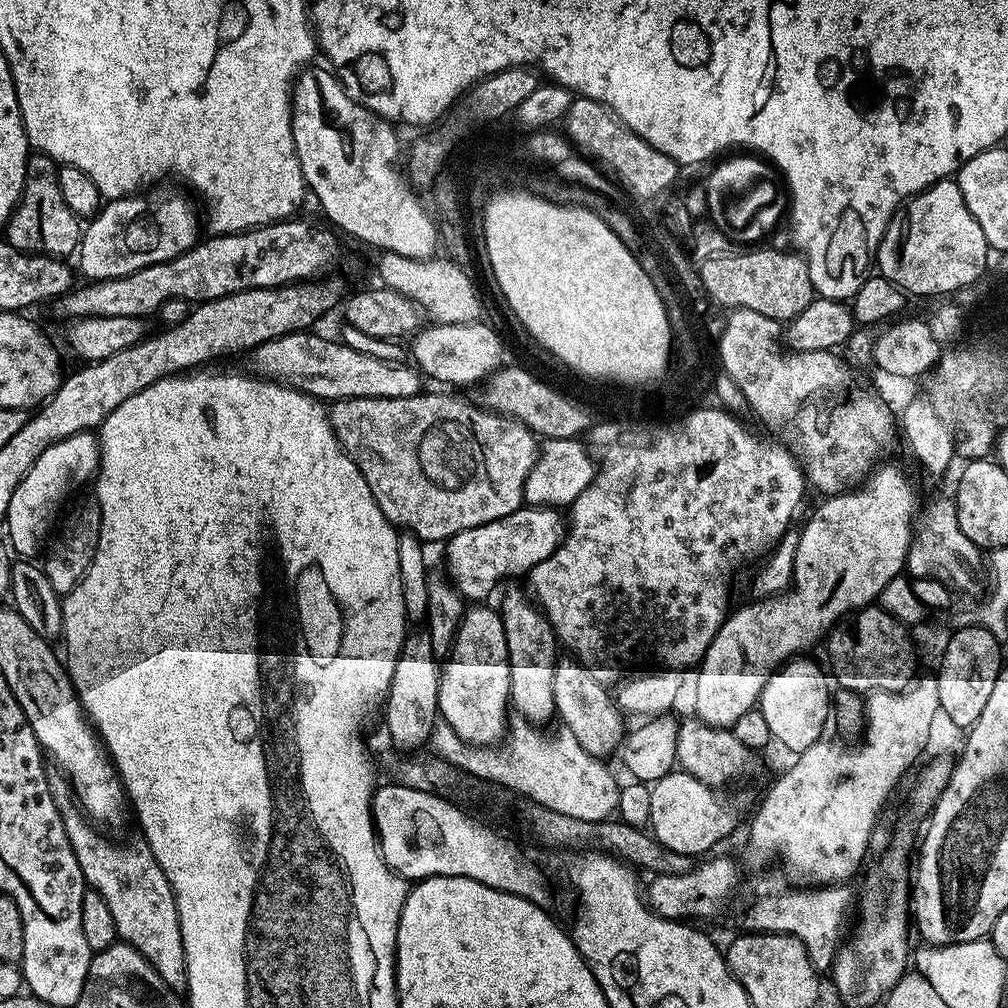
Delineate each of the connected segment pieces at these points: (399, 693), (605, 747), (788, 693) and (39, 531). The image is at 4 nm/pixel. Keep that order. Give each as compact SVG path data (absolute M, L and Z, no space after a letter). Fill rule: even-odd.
M409 631L394 666L394 678L388 687L386 705L382 710L384 724L388 727L393 742L397 744L393 744L397 749L420 750L427 745L434 726L440 720L438 686L441 667L441 661L434 654L427 631Z
M575 658L561 659L554 670L554 706L556 716L563 727L578 738L582 750L592 756L608 758L615 753L624 741L626 727L625 717L614 707L614 696L611 691L600 685L600 680L595 676L589 665L580 663Z
M794 658L773 672L763 687L758 705L773 739L792 754L804 752L823 737L822 730L832 710L832 690L828 688L827 673L824 674L816 663L804 659L808 658Z
M95 431L79 432L70 438L54 442L54 446L46 446L46 450L38 454L34 466L30 466L30 470L22 478L22 482L18 482L14 494L10 494L10 506L6 517L8 523L6 540L11 551L20 558L35 557L35 552L41 551L46 537L53 531L54 521L61 511L60 503L75 488L82 487L87 480L88 483L95 481L99 470L100 441ZM44 535L46 535L45 540ZM40 543L42 543L41 548Z

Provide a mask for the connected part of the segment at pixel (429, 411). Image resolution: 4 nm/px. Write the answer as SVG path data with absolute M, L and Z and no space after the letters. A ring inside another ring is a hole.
M425 391L421 395L410 398L350 398L349 400L335 401L328 408L328 421L338 442L344 448L344 453L356 463L362 478L366 478L382 514L397 529L411 532L422 542L429 542L428 540L447 542L451 536L462 530L470 530L474 526L482 526L486 522L506 518L506 514L514 514L514 510L518 510L524 504L524 483L538 459L538 437L524 424L519 424L517 420L512 420L508 416L501 416L499 412L489 412L479 403L471 404L470 401L460 397L463 395L447 396L444 393L447 391L436 391L440 392Z

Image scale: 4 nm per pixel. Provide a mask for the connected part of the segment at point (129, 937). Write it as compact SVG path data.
M49 775L48 785L54 806L58 806L60 811L66 838L70 838L74 858L78 858L85 885L106 898L106 906L110 906L110 914L114 918L117 937L123 943L134 946L134 950L138 950L138 954L142 954L142 958L146 958L146 962L150 962L150 966L158 970L158 978L162 978L166 986L183 993L188 987L186 950L182 946L182 926L174 890L162 866L158 866L154 854L143 842L115 844L114 841L107 840L103 836L105 833L84 815L74 799L72 785L63 775Z

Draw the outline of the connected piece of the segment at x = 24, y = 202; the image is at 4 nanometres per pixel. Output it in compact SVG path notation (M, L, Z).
M43 154L28 157L28 169L24 189L12 217L8 220L6 243L23 252L34 252L37 256L68 258L79 249L82 235L81 217L75 216L62 199L58 186L58 165Z

